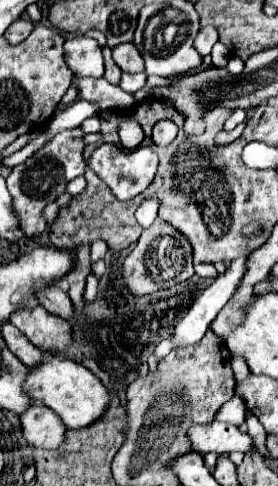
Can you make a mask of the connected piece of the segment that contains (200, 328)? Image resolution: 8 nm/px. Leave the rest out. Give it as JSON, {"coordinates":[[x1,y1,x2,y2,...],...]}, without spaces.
{"coordinates":[[248,255,236,257,228,265,226,273,218,275,214,279,214,283,192,303,192,307,188,309,188,313,176,327,174,349,194,345,204,337,204,333,208,331,208,325,214,321,216,313,220,313,220,309,228,303,236,285,240,285,240,277,244,275,246,259,248,259]]}

